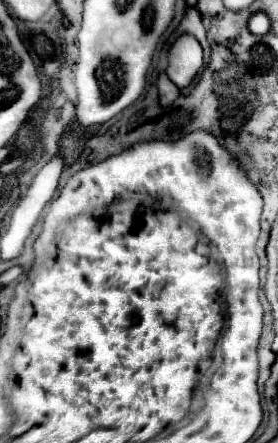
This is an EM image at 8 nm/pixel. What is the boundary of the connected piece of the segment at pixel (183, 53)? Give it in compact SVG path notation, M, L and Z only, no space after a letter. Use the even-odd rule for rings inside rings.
M181 34L169 48L169 66L167 76L179 88L187 88L193 76L203 66L203 50L201 44L191 34Z

